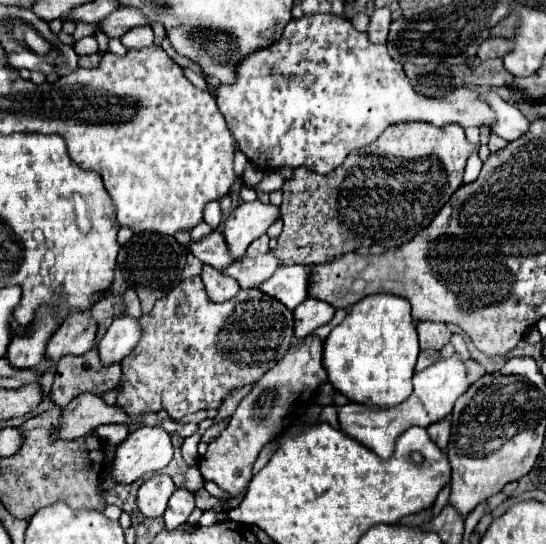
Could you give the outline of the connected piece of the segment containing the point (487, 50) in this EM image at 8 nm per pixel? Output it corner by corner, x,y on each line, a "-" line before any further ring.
494,37
494,39
486,39
480,49
478,49
478,59
492,59
492,57
502,57
504,53
508,53
508,39
502,37

